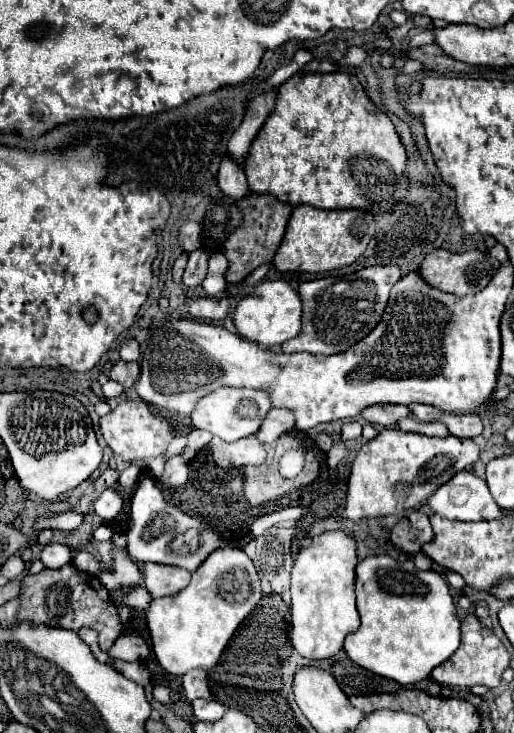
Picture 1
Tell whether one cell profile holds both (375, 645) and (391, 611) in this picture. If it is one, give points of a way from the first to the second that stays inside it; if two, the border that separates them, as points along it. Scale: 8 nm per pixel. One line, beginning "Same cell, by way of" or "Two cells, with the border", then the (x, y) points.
Same cell, by way of (378, 647), (388, 623)

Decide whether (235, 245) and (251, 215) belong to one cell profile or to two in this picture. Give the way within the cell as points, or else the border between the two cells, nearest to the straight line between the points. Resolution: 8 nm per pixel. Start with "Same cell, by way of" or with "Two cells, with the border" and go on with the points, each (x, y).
Same cell, by way of (244, 230)

